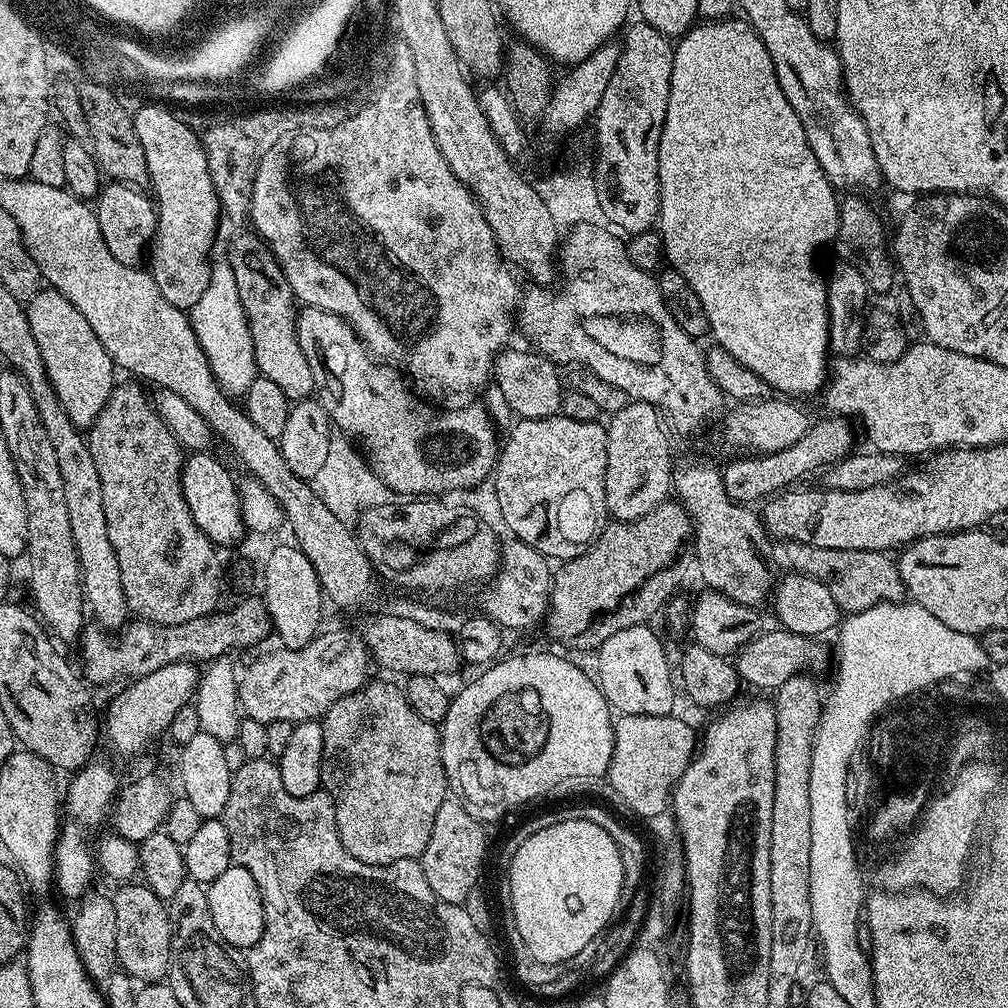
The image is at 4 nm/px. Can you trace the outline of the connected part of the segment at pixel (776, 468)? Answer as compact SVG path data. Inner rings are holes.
M829 415L828 420L820 420L809 423L808 430L794 446L786 446L786 450L777 452L766 452L763 454L746 454L733 464L723 465L722 475L726 494L736 504L745 506L755 505L755 500L759 502L767 501L769 498L799 485L803 476L811 474L815 468L819 470L827 469L829 466L837 464L839 460L844 460L853 451L852 448L852 428L847 419L842 416Z

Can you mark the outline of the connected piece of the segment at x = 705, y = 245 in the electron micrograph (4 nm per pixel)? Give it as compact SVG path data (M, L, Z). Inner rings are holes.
M727 18L713 19L711 22L700 22L688 29L684 33L682 39L675 45L672 53L672 73L670 74L670 98L666 106L666 118L662 126L662 138L658 146L658 178L660 179L660 214L658 217L658 231L662 242L664 243L664 254L667 263L673 268L677 268L682 274L682 278L686 278L690 282L690 286L694 286L694 294L698 294L698 298L702 298L702 306L706 310L706 318L708 319L708 330L711 339L717 345L724 348L734 358L738 360L746 369L753 371L758 378L762 378L769 386L777 393L783 394L788 398L800 398L796 396L812 396L823 389L830 375L830 349L828 347L828 282L826 279L825 269L820 269L820 251L824 247L831 245L836 238L836 231L840 229L840 206L838 203L837 189L832 187L832 183L826 178L826 174L822 170L822 166L818 166L818 158L814 158L814 150L810 150L810 142L806 142L806 130L802 126L802 122L798 122L798 114L794 114L794 106L790 106L790 102L786 102L786 94L782 94L782 86L778 86L778 78L774 74L774 62L770 62L770 54L766 50L766 46L762 42L762 38L758 38L758 34L752 29L752 25L743 18Z

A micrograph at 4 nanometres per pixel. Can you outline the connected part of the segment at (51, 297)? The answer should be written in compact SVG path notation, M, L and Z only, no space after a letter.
M41 290L27 301L26 311L34 342L38 342L38 350L46 366L48 381L54 394L58 394L58 402L62 402L62 410L66 410L76 428L91 428L114 387L114 365L110 354L106 354L102 342L98 342L98 334L90 330L90 322L82 318L78 306L62 293Z

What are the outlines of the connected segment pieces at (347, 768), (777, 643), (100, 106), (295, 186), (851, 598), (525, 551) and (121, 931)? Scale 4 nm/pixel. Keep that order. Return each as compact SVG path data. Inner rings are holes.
M373 679L365 684L354 694L346 694L346 698L338 698L338 702L334 702L334 706L330 706L330 710L324 713L322 717L324 745L322 746L320 783L323 791L332 795L332 801L336 807L338 838L342 838L342 846L346 846L346 850L351 856L358 858L358 862L366 862L370 866L382 866L399 860L415 860L421 856L426 850L426 842L430 842L430 830L434 830L434 818L438 815L438 806L442 806L442 802L449 799L450 789L446 778L446 770L442 766L439 727L426 722L426 718L414 714L414 706L410 706L410 702L404 697L403 687L397 686L395 688L394 685L387 684L384 680L375 680Z
M776 626L773 632L761 631L751 642L741 648L734 657L736 675L745 685L752 688L771 688L777 690L788 678L800 673L819 674L824 667L829 667L828 648L819 639L792 633Z
M85 82L79 85L81 107L88 116L88 122L91 124L90 135L94 142L92 156L96 160L96 165L100 167L101 173L106 174L107 179L121 184L131 184L133 186L144 186L149 183L148 167L146 166L146 150L142 150L142 142L138 142L138 134L134 130L134 122L128 123L125 116L126 111L121 111L120 104L111 87L93 82Z
M403 60L397 61L396 72L388 76L388 88L380 92L380 100L376 100L372 108L364 108L364 112L356 116L353 124L344 124L344 128L336 128L336 132L312 132L312 136L300 136L300 140L284 140L284 144L276 144L276 148L268 152L263 166L258 165L256 168L250 224L256 235L267 242L268 249L278 258L286 274L286 282L290 282L292 294L297 301L301 305L321 308L330 314L341 316L359 334L361 342L377 360L399 370L410 384L412 379L411 387L421 397L432 402L464 402L490 384L497 354L509 347L511 340L508 339L512 336L512 328L514 332L514 317L518 312L522 288L516 285L517 273L500 255L500 247L496 245L479 202L472 197L472 191L456 177L442 156L442 150L438 148L422 98L416 95L411 65Z
M789 543L788 560L793 573L800 573L817 579L834 594L841 613L855 614L865 612L879 604L900 602L905 599L904 580L895 559L887 560L887 555L878 552L859 552L858 550L834 550L815 548L812 545Z
M512 538L503 545L502 563L495 576L483 589L483 615L489 616L500 625L501 629L532 628L543 621L548 614L548 602L552 599L553 569L548 557L534 550L526 542Z
M143 882L124 883L115 890L111 897L114 918L118 918L119 967L141 985L163 981L171 966L172 924L167 903Z

